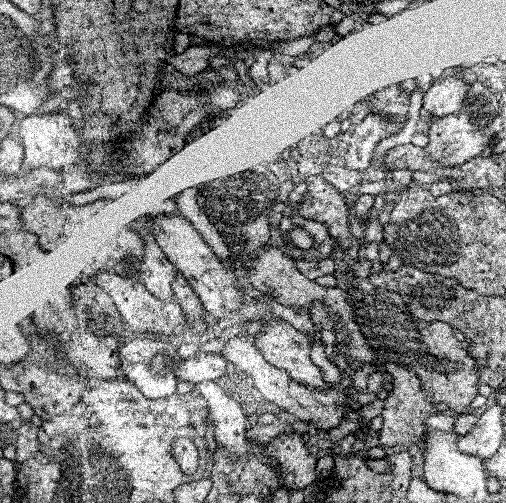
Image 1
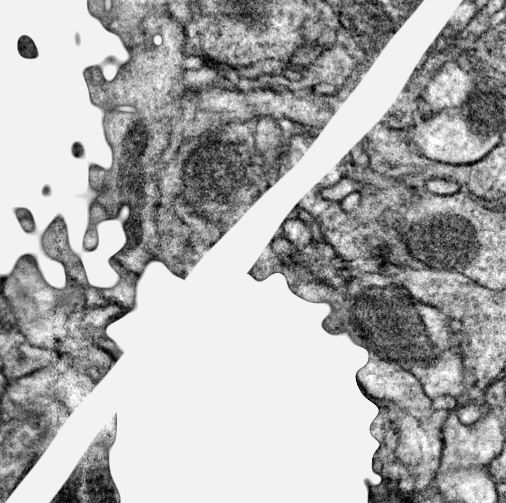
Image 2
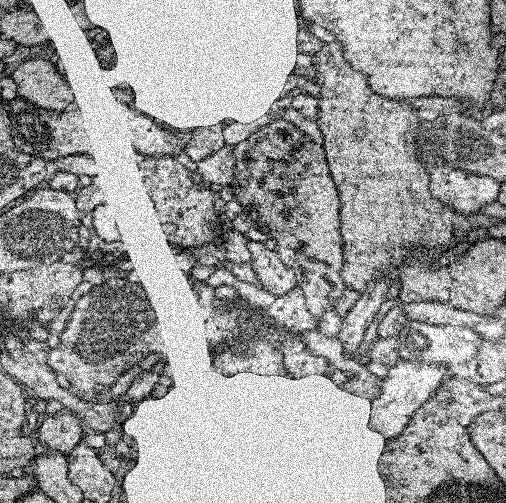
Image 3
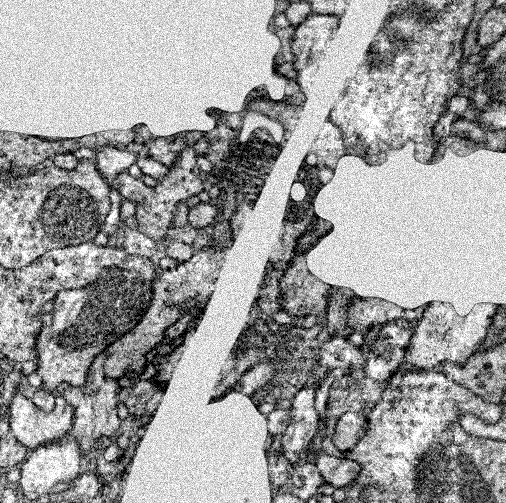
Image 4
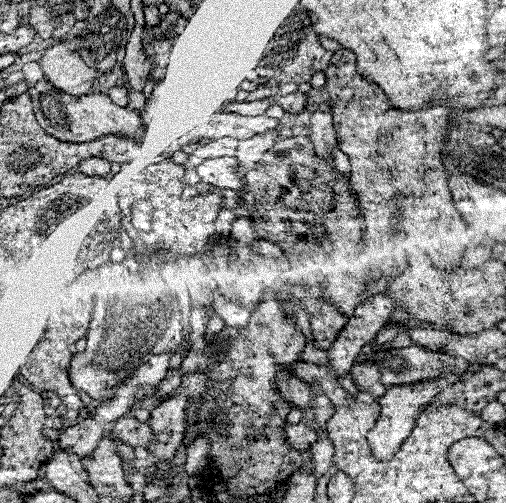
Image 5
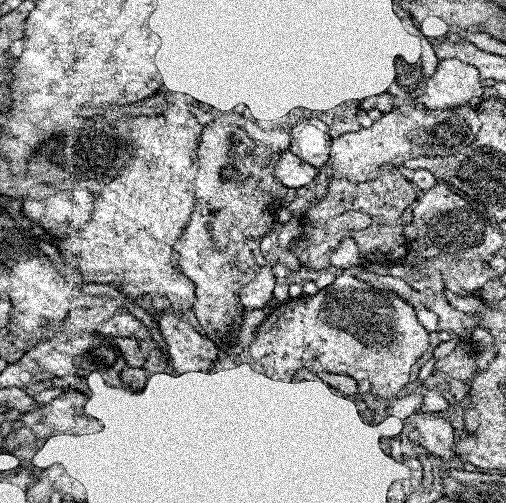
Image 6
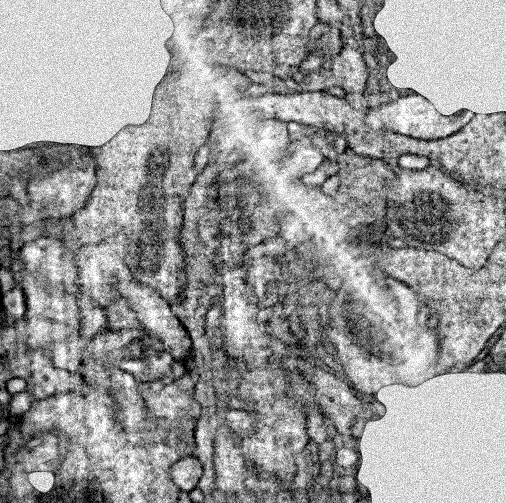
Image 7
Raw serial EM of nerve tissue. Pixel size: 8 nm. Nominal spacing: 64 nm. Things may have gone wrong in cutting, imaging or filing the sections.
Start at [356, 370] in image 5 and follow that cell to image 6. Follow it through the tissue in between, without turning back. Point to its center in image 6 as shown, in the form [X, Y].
[130, 349]

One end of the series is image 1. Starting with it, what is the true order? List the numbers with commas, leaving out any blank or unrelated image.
1, 4, 2, 7, 5, 3, 6

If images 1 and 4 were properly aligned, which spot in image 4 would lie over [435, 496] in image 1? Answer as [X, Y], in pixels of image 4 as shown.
[73, 479]

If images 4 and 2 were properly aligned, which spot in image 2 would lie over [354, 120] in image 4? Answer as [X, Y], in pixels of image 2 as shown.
[143, 102]

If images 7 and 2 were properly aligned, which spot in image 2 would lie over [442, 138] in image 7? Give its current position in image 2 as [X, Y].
[471, 165]

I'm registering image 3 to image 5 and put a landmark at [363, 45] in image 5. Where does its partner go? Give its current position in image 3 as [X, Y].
[357, 34]

